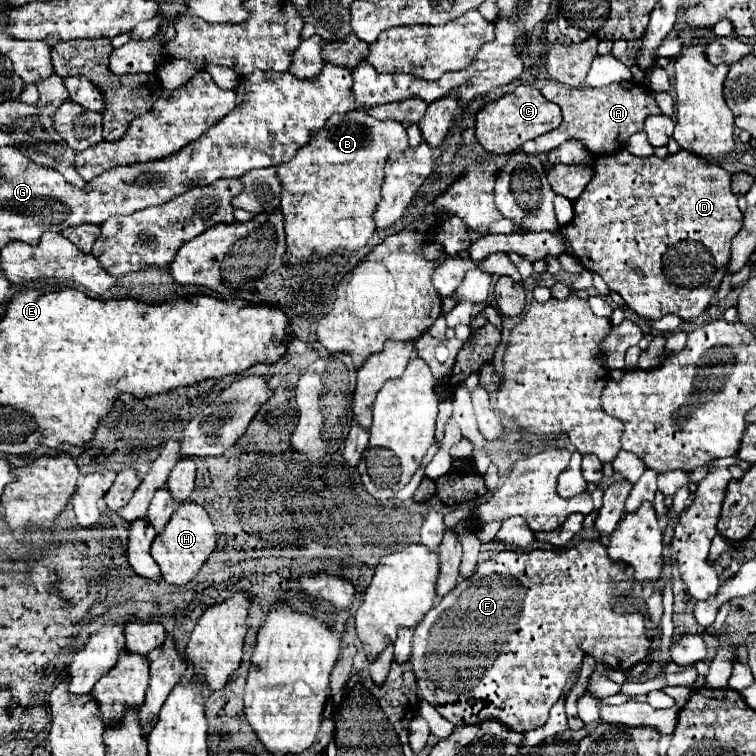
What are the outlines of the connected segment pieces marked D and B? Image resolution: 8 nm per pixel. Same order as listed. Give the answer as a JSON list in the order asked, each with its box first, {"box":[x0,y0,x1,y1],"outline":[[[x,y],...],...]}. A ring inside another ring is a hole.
[{"box":[468,149,742,321],"outline":[[[622,149],[614,155],[598,157],[594,171],[596,175],[588,183],[586,191],[574,201],[572,221],[560,227],[560,235],[484,235],[468,247],[468,259],[480,263],[492,253],[514,251],[534,263],[546,255],[574,255],[580,259],[584,269],[598,273],[612,291],[622,295],[625,305],[640,317],[660,319],[674,313],[682,321],[696,319],[708,309],[714,293],[718,291],[730,257],[730,241],[742,227],[742,211],[738,209],[738,199],[730,189],[730,173],[720,165],[704,163],[684,149],[676,155],[668,155],[666,159],[658,159],[656,155],[636,157]]]},{"box":[278,109,408,257],"outline":[[[358,109],[344,115],[332,115],[326,129],[316,133],[308,145],[300,147],[292,161],[278,167],[278,177],[284,189],[280,209],[286,219],[286,243],[290,251],[298,257],[308,257],[310,253],[332,255],[362,249],[374,233],[372,215],[380,203],[380,187],[388,155],[400,153],[404,147],[408,147],[408,135],[398,121],[378,121]]]}]

